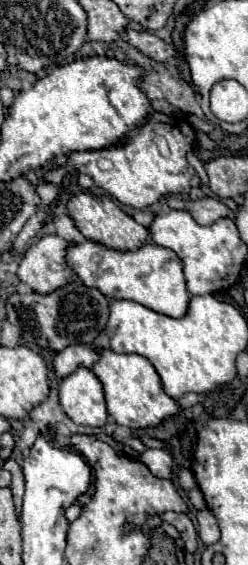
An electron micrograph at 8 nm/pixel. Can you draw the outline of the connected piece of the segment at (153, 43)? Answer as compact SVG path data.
M126 30L126 42L156 62L166 62L174 56L174 48L148 30Z

